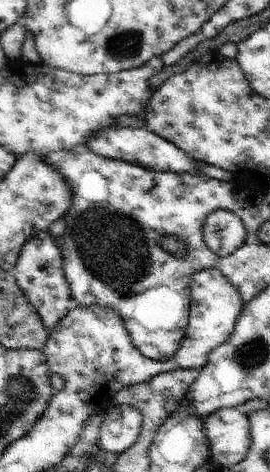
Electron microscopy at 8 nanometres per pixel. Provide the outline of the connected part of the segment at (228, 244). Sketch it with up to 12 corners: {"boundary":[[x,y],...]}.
{"boundary":[[235,213],[207,216],[203,240],[211,252],[226,257],[247,236]]}

